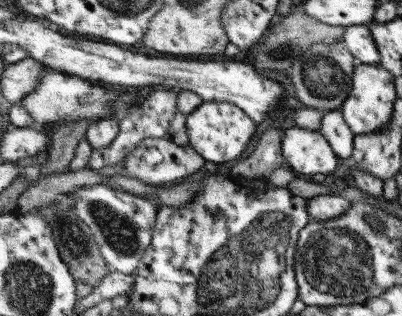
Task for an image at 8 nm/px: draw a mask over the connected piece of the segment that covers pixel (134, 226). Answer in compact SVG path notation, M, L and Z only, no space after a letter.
M102 184L85 185L71 191L70 194L75 198L74 209L79 217L91 227L99 248L111 269L126 275L137 275L141 268L141 261L144 260L145 253L148 252L149 245L152 244L159 208L153 206L149 199L140 198L137 195Z

